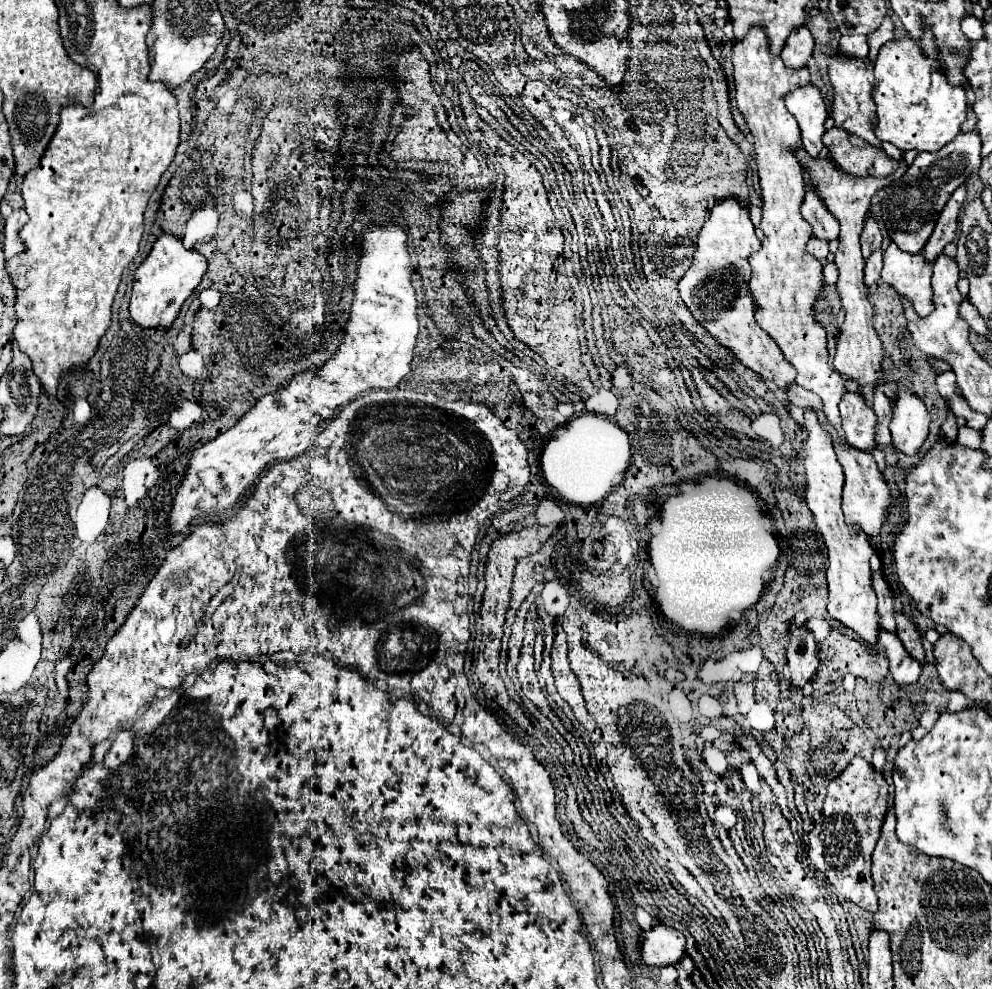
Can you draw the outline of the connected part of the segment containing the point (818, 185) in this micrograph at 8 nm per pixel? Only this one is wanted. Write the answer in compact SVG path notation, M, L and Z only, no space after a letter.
M794 150L798 162L802 164L802 168L808 172L810 176L810 184L814 188L814 192L818 192L818 198L824 202L824 206L834 214L834 218L840 222L840 246L838 252L834 254L834 264L838 266L838 282L836 282L836 290L844 308L844 322L840 326L840 338L838 338L838 346L836 346L836 370L840 374L850 376L850 380L858 382L860 386L876 386L882 370L882 358L884 358L884 350L880 344L880 338L872 326L872 306L868 302L868 288L864 284L864 258L860 254L860 232L864 228L864 220L866 214L870 210L870 200L872 196L886 188L892 178L874 178L874 176L852 176L842 172L840 168L836 168L828 158L812 158L806 150Z

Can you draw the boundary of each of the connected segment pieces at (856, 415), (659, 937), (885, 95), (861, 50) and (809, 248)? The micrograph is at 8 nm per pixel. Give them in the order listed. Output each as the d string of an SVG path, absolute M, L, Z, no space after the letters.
M846 392L846 396L840 402L840 416L842 416L842 428L846 432L846 440L852 448L862 452L876 450L876 414L866 404L866 400L858 394Z
M654 924L650 930L644 930L640 934L642 960L654 968L676 966L686 952L684 944L684 934L664 924Z
M924 32L922 40L916 42L912 36L902 36L884 44L874 62L874 104L876 104L876 138L894 144L902 152L938 152L942 146L950 144L958 134L960 126L966 120L966 92L964 88L954 88L946 82L942 68L936 60L936 44L930 32Z
M842 36L840 46L842 46L844 54L854 56L854 58L866 58L866 54L868 54L868 44L866 44L864 36Z
M810 238L808 244L806 244L806 252L812 254L816 260L826 260L826 256L828 256L828 242Z

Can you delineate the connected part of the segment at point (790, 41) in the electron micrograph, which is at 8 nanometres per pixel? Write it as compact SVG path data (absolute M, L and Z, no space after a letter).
M802 24L802 26L796 28L794 32L790 32L790 36L786 38L780 58L782 58L784 64L790 66L790 68L802 68L802 66L806 66L808 58L812 56L812 50L814 50L812 34L810 34L810 30L806 28L806 24Z

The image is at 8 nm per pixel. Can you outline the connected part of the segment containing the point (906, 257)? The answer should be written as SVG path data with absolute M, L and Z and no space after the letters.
M894 242L884 252L884 268L882 268L882 280L912 300L914 310L924 316L930 312L930 268L932 264L926 264L920 254L908 254L896 248Z

